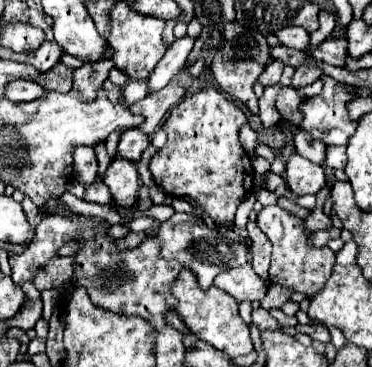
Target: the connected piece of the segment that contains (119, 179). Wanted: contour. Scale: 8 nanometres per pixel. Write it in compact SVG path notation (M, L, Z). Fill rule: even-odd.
M116 156L104 176L104 182L108 184L110 192L112 192L112 202L130 208L136 202L138 196L138 170L136 170L136 162L130 160L122 160L120 156Z

